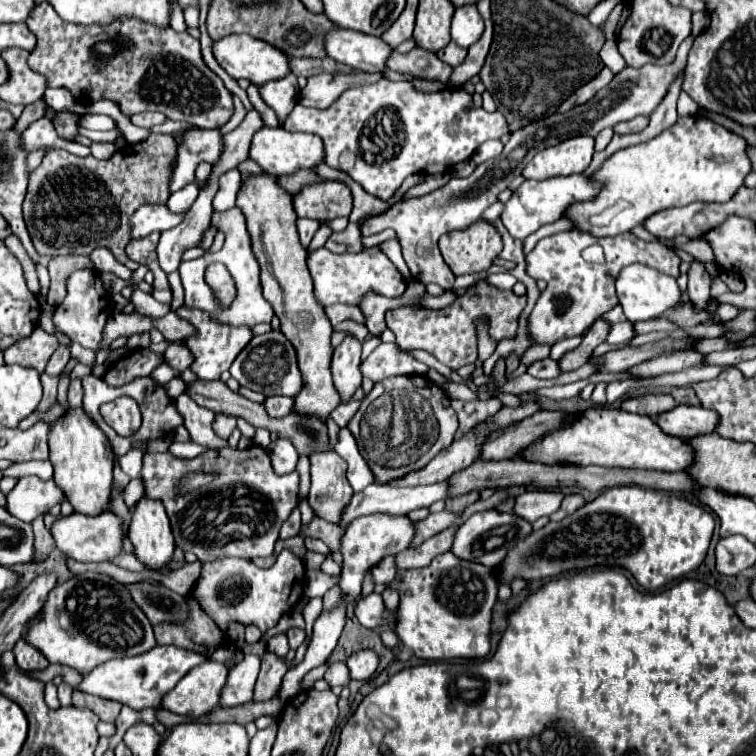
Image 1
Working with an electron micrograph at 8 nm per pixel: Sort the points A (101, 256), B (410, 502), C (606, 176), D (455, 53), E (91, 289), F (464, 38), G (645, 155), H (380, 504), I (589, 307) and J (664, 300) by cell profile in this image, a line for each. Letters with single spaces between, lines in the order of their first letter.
A
B H
C G
D
E
F
I
J

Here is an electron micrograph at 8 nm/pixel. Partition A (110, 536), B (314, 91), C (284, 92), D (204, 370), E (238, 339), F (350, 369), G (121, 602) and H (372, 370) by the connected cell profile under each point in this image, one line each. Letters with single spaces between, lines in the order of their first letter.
A
B
C
D E
F
G
H

